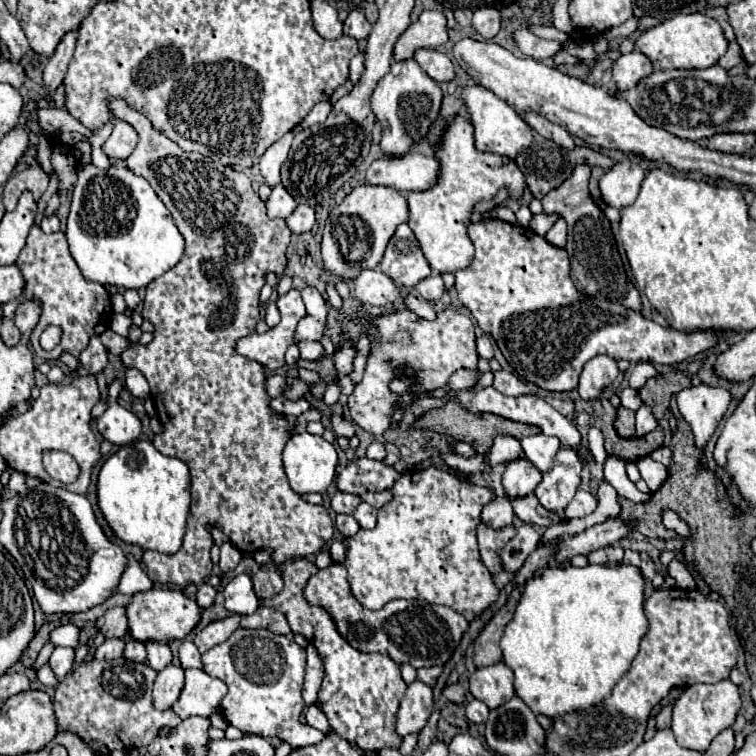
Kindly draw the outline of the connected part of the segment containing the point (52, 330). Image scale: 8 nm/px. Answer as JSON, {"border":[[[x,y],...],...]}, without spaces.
{"border":[[[48,325],[48,327],[42,331],[42,337],[40,337],[40,345],[42,345],[44,349],[52,349],[54,345],[58,345],[60,337],[62,337],[62,329]]]}

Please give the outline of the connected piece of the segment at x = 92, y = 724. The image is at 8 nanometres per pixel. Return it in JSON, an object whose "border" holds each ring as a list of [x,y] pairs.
{"border":[[[124,657],[114,661],[86,661],[72,673],[68,673],[66,679],[60,681],[56,687],[54,711],[58,725],[64,731],[76,733],[86,743],[104,743],[110,751],[146,747],[154,741],[160,727],[176,727],[180,723],[180,717],[172,709],[154,709],[150,697],[154,677],[156,671],[150,669],[146,663],[136,663]]]}

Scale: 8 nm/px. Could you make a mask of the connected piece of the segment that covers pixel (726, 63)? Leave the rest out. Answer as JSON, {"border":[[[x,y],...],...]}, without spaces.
{"border":[[[732,41],[730,45],[728,45],[728,51],[720,57],[720,61],[718,61],[718,65],[722,65],[724,69],[730,69],[730,67],[734,67],[734,65],[738,65],[742,61],[742,51],[740,51],[740,47]]]}

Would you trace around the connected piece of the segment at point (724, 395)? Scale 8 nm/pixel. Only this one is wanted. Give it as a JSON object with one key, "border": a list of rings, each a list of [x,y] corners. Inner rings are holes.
{"border":[[[694,385],[682,389],[676,395],[676,401],[684,421],[692,427],[698,451],[704,451],[706,443],[716,431],[716,425],[720,423],[732,401],[730,393],[722,387]]]}

